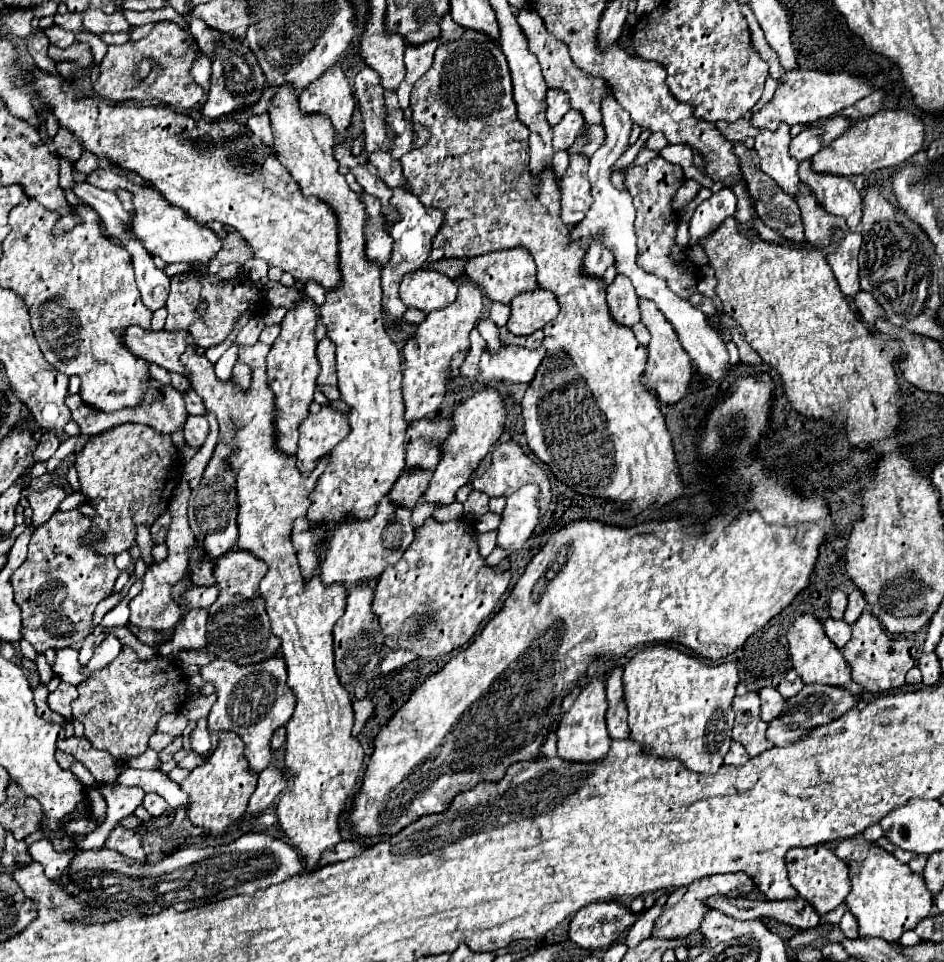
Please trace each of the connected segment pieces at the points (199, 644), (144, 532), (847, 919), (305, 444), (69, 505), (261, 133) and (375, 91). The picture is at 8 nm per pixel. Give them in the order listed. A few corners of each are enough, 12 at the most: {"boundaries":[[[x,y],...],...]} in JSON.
{"boundaries":[[[192,609],[176,625],[172,643],[160,653],[182,649],[208,653],[208,611]],[[150,525],[136,527],[136,541],[146,565],[152,565]],[[850,911],[844,913],[840,929],[850,939],[858,937],[858,921]],[[324,405],[300,425],[302,473],[350,431],[346,413]],[[74,491],[58,505],[68,511],[88,503],[80,491]],[[250,115],[246,125],[272,149],[268,115]],[[362,65],[354,93],[364,119],[364,149],[388,151],[384,89],[380,77]]]}

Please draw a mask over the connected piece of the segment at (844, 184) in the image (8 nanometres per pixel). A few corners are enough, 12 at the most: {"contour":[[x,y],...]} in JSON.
{"contour":[[800,161],[798,177],[850,229],[862,217],[862,195],[850,177],[816,173]]}

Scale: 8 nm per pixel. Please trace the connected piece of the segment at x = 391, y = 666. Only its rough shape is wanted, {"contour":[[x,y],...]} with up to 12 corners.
{"contour":[[390,651],[380,663],[382,673],[390,673],[418,655],[412,651]]}

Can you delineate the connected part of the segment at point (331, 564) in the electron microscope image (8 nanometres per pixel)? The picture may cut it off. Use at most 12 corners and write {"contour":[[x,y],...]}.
{"contour":[[384,495],[332,529],[322,581],[378,579],[414,539],[410,507]]}

